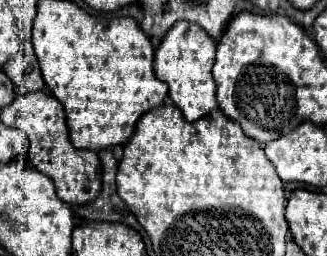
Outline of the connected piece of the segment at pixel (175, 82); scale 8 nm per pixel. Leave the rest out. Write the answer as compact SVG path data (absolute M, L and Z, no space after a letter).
M189 20L175 22L171 30L163 36L155 52L155 60L153 60L155 76L169 84L171 100L181 108L183 116L189 122L217 108L215 80L211 76L213 62L215 62L215 40L197 22L189 22Z

